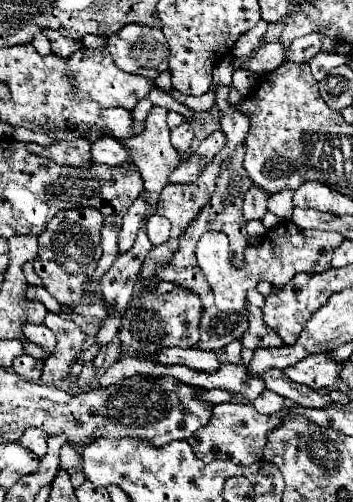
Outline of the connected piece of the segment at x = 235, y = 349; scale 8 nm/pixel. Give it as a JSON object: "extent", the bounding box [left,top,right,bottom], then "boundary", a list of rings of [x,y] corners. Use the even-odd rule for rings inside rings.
{"extent":[225,340,243,364],"boundary":[[[237,340],[237,342],[231,342],[231,344],[227,344],[225,346],[225,352],[227,352],[227,360],[231,362],[231,364],[239,364],[241,362],[241,348],[243,348],[243,344]]]}

